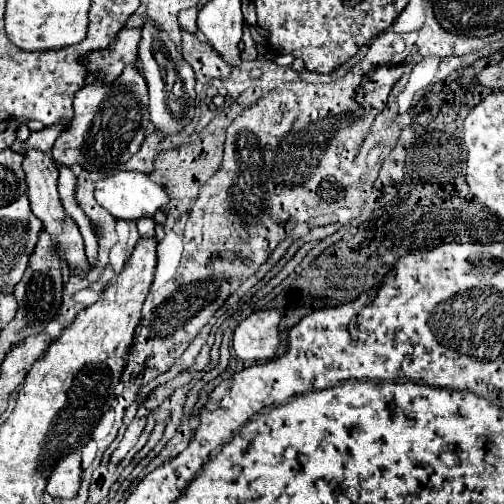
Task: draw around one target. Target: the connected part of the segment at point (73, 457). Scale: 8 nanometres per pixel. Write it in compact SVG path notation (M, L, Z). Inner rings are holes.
M71 451L57 459L53 465L51 477L47 479L45 491L51 497L61 497L61 499L71 499L77 495L81 483L81 453Z

